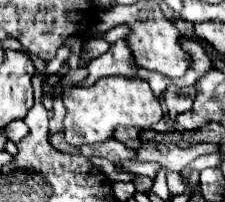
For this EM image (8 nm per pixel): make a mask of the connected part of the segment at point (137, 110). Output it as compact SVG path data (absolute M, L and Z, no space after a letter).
M104 77L90 87L74 87L72 91L64 91L62 101L68 111L64 117L64 137L76 147L78 139L92 139L92 143L112 139L118 125L148 129L164 115L150 85L138 77Z

